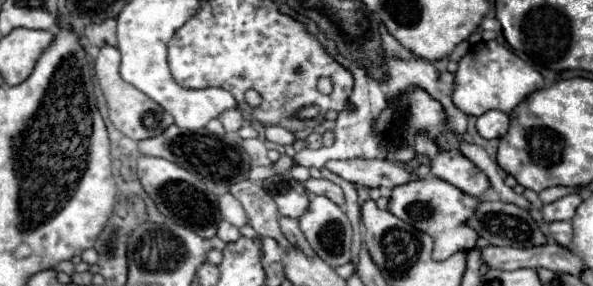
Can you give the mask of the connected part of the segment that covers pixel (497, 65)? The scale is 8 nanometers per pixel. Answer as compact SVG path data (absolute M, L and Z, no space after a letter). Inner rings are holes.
M481 41L473 45L471 51L459 61L455 77L457 87L453 91L453 103L461 111L477 117L491 109L511 113L529 93L545 87L545 79L539 71L535 71L531 65L527 65L513 51L509 51L505 45L499 45L497 41Z

